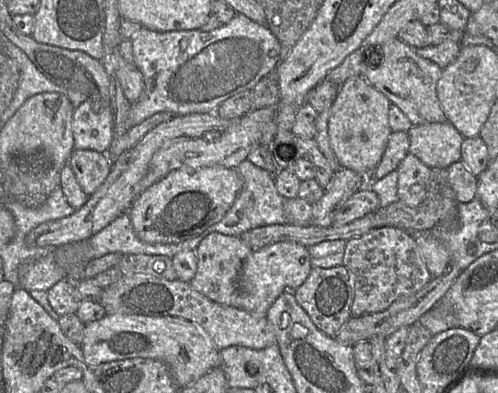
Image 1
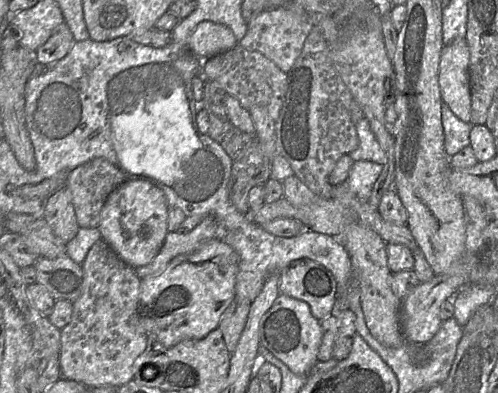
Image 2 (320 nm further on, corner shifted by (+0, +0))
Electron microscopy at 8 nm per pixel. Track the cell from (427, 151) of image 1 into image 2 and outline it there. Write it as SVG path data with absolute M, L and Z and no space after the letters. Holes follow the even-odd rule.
M444 102L441 119L444 131L444 149L448 157L452 157L470 145L470 132L473 124L460 120Z

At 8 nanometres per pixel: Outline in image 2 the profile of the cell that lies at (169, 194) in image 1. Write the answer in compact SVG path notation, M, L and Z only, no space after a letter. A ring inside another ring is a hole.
M130 178L107 197L101 213L98 230L115 253L136 269L152 262L168 233L169 205L162 189L144 178Z

